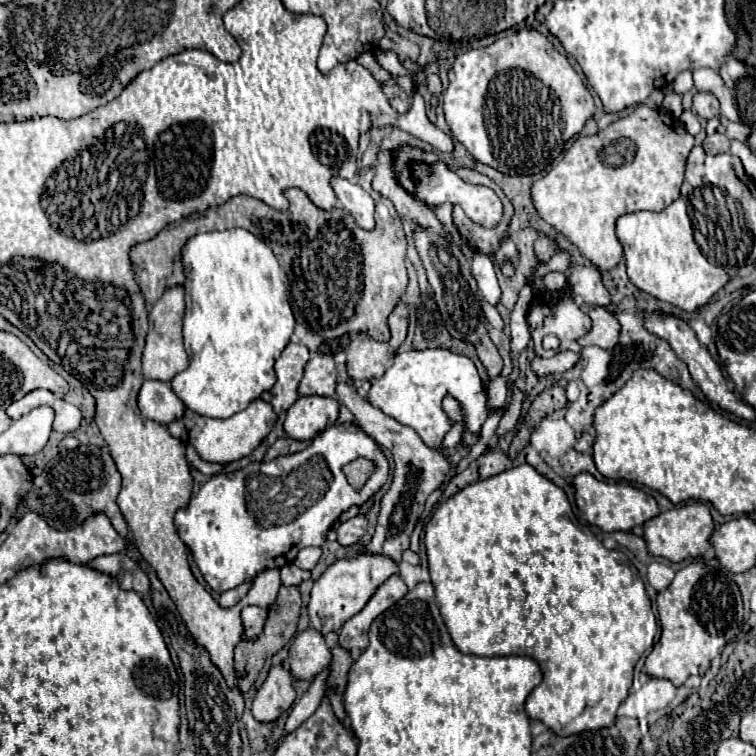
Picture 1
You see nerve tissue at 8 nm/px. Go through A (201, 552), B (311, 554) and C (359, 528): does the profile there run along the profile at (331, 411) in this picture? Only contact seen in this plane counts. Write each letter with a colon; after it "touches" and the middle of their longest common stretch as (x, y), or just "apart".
A: touches (323, 431)
B: apart
C: apart

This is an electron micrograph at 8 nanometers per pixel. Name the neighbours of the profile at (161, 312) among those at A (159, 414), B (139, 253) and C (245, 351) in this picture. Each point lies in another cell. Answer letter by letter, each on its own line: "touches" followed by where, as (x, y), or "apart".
A: touches (157, 379)
B: touches (163, 292)
C: touches (182, 336)

